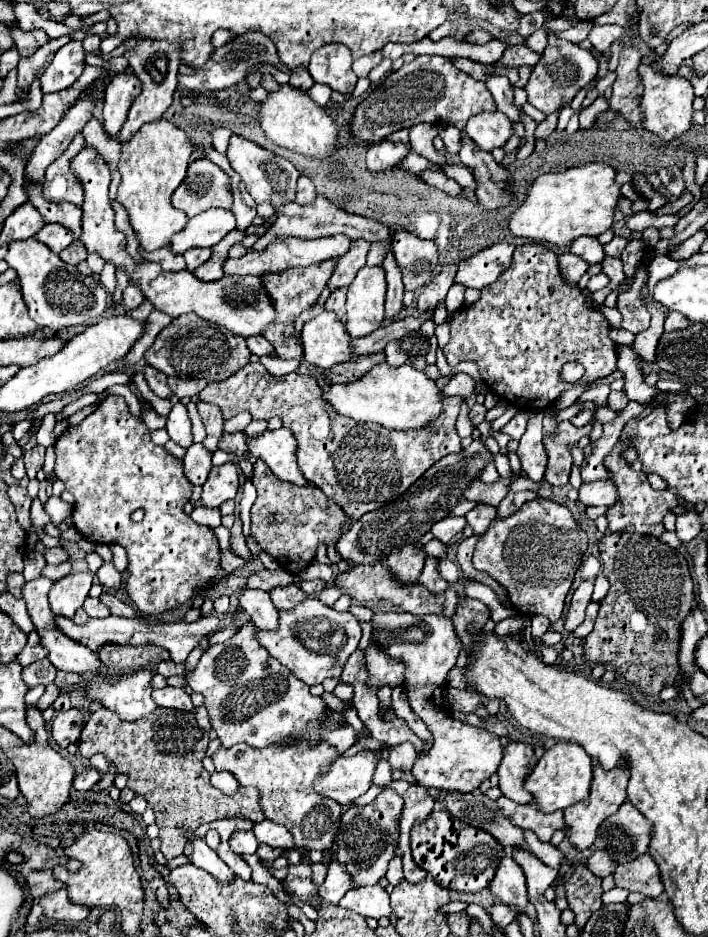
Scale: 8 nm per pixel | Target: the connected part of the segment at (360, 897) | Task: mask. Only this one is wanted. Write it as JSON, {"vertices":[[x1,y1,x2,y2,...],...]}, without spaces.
{"vertices":[[380,885,350,889,338,905,344,909,350,909,362,917,374,917,374,919,390,917,390,913,392,913,388,893]]}

